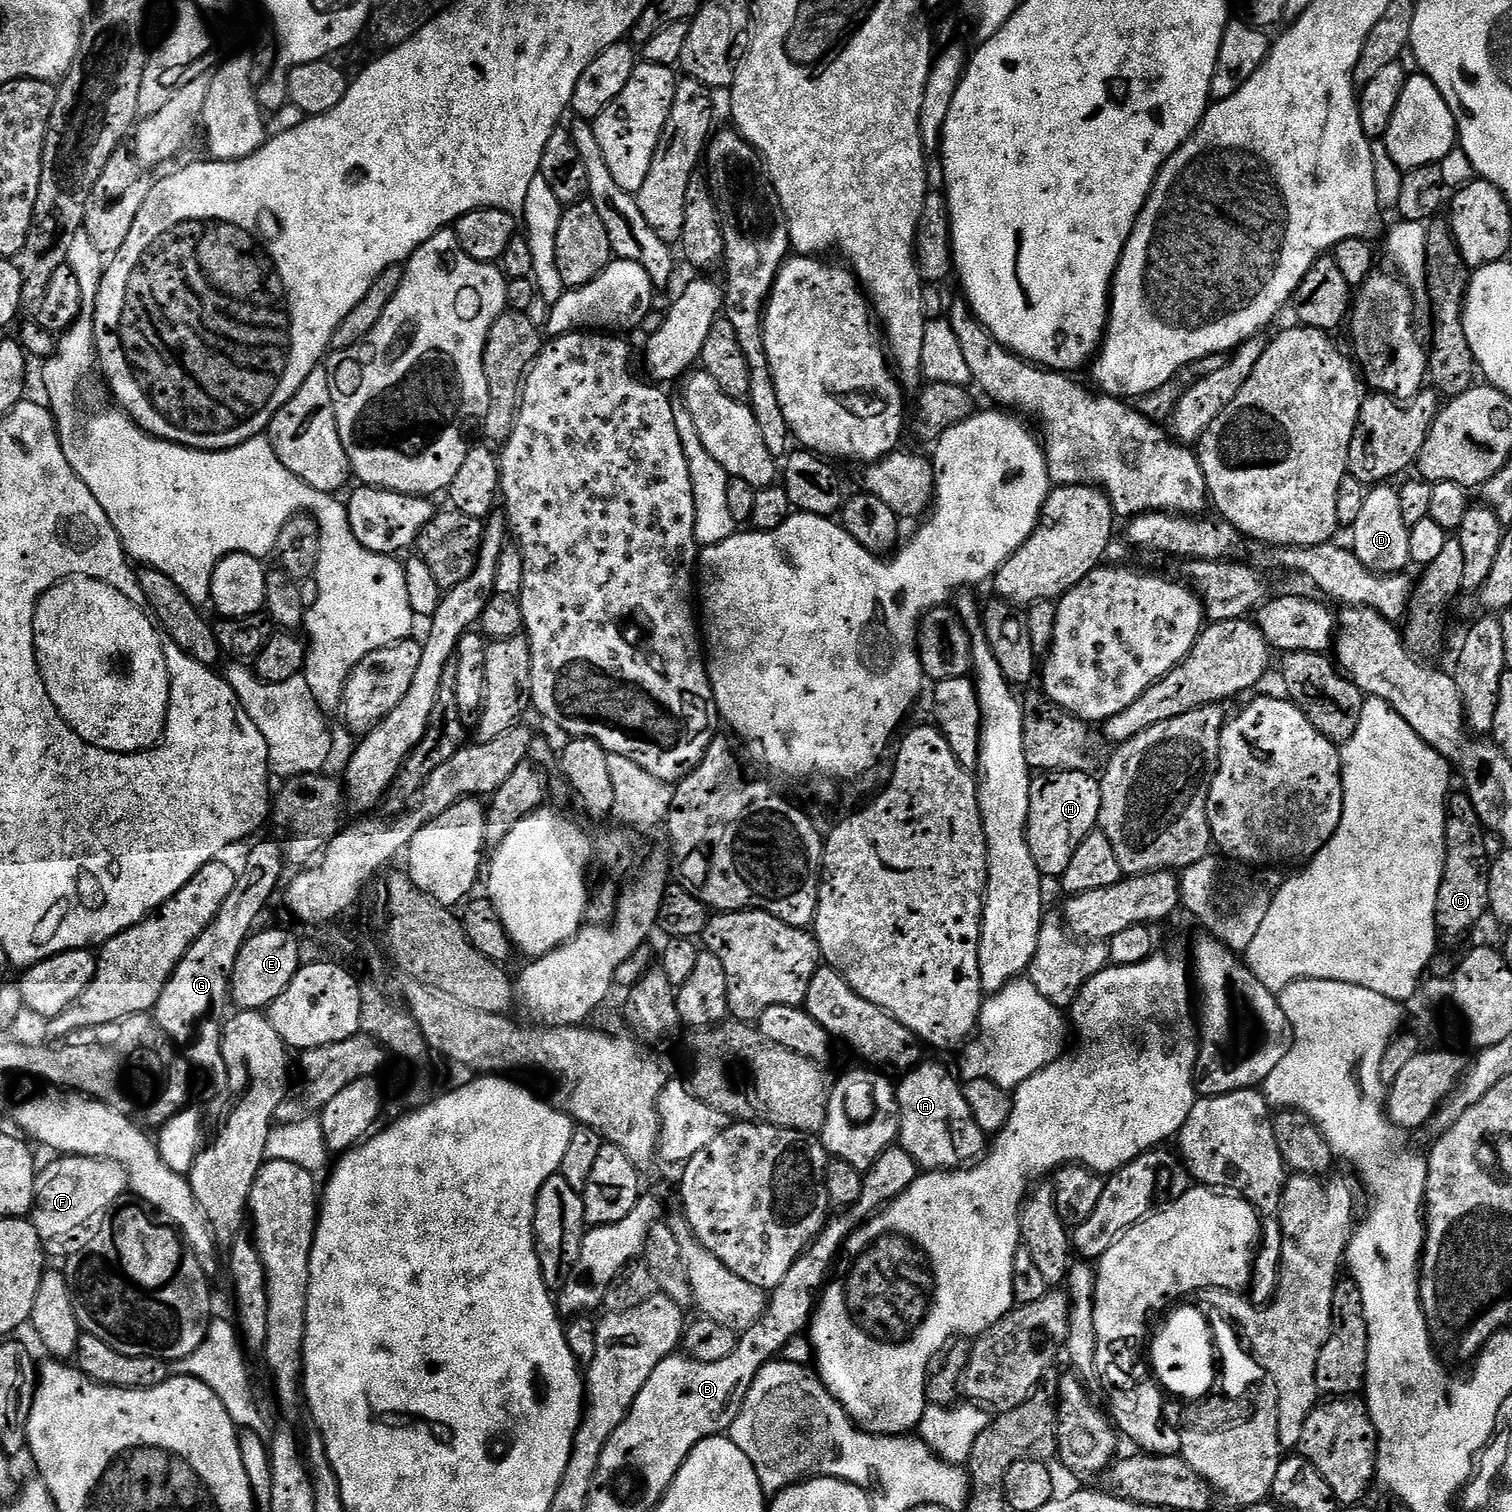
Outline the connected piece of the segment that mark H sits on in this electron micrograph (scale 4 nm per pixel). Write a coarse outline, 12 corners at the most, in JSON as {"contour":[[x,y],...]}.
{"contour":[[1040,772],[1028,845],[1059,878],[1100,822],[1100,781]]}

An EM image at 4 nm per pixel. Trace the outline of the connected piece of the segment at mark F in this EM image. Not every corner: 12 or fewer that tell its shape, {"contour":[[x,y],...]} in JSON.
{"contour":[[65,1156],[39,1169],[30,1215],[46,1244],[129,1191],[122,1164]]}

